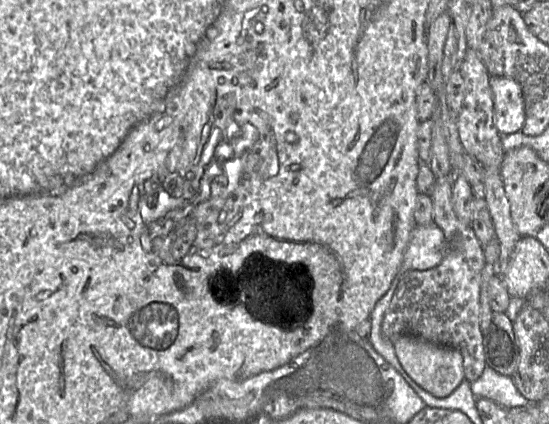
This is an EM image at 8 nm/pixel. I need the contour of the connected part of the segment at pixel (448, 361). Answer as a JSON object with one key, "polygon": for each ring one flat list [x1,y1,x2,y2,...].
{"polygon":[[413,335,400,336,394,341,394,347,406,373,435,397,447,397,464,380,463,357,455,348,434,344]]}

